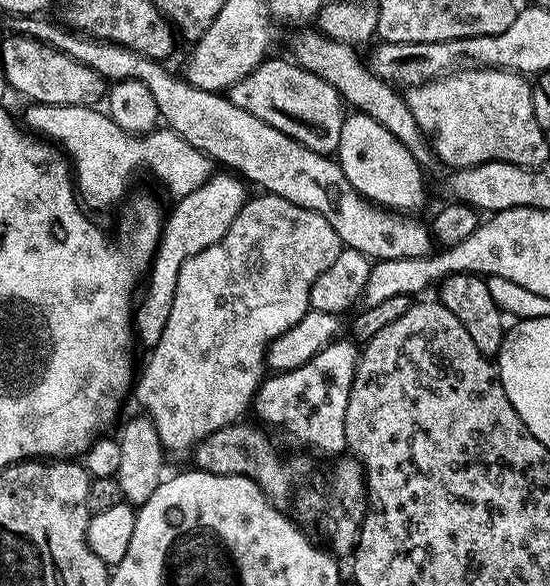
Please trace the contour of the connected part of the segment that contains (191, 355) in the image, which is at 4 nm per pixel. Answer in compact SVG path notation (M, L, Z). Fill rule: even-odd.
M258 193L255 199L254 196L247 198L240 213L236 213L236 221L232 221L228 233L224 233L224 237L220 241L216 241L216 245L212 245L208 249L196 253L196 257L184 261L184 265L180 269L180 277L176 281L176 293L172 297L172 313L168 313L168 325L164 325L164 333L160 337L160 341L149 352L150 360L147 361L143 371L141 368L136 379L136 391L138 387L138 399L142 402L143 407L141 410L156 425L156 433L160 433L163 451L171 456L189 456L198 443L204 441L204 437L229 427L232 423L239 422L245 416L242 414L251 410L254 397L258 394L258 387L267 370L266 350L268 345L276 337L280 337L280 333L292 329L292 325L296 325L296 321L300 321L300 317L304 317L310 310L311 285L316 281L316 277L320 277L320 273L324 273L324 269L328 269L328 265L332 265L332 261L336 261L336 257L340 257L342 250L344 248L340 237L336 237L336 229L332 229L332 225L328 225L328 221L324 221L324 217L320 217L320 213L312 213L300 205L292 205L292 201L284 201L275 195Z

